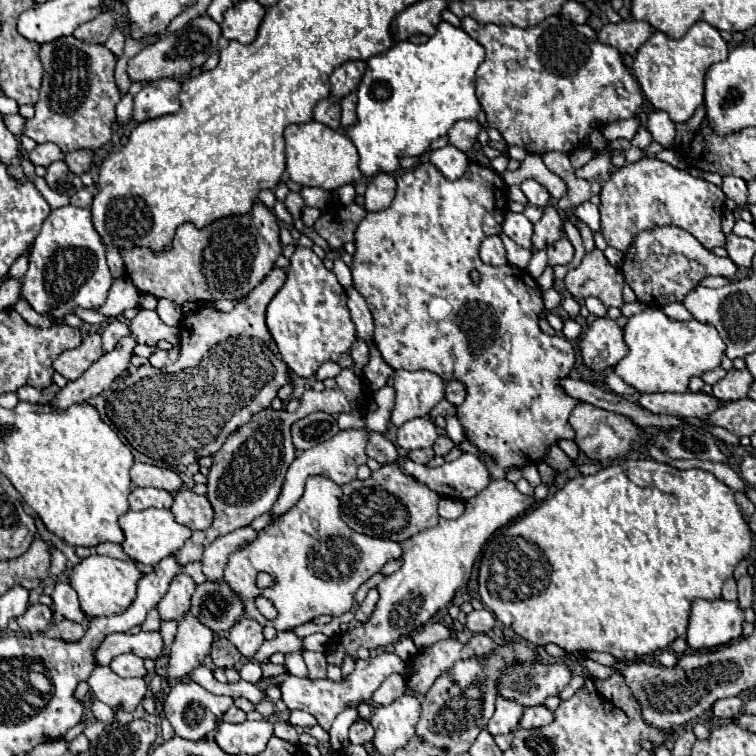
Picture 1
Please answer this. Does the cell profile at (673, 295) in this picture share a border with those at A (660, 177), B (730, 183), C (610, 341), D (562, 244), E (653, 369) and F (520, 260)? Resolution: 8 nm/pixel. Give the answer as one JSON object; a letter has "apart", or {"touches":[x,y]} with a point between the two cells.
{"A":{"touches":[667,225]},"B":"apart","C":"apart","D":"apart","E":{"touches":[653,307]},"F":"apart"}

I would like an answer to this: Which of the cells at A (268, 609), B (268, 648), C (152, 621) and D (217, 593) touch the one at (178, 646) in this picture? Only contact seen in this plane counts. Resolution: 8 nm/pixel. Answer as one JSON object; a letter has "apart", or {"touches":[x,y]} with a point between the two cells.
{"A":"apart","B":"apart","C":"apart","D":{"touches":[202,622]}}

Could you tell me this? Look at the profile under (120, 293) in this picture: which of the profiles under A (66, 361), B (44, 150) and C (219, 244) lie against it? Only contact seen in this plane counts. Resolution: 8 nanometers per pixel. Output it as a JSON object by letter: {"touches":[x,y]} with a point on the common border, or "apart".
{"A":"apart","B":"apart","C":{"touches":[133,285]}}

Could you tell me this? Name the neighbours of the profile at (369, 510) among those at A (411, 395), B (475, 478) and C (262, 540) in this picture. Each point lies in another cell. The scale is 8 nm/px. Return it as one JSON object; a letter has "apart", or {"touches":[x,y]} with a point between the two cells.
{"A":"apart","B":{"touches":[419,482]},"C":{"touches":[355,529]}}

